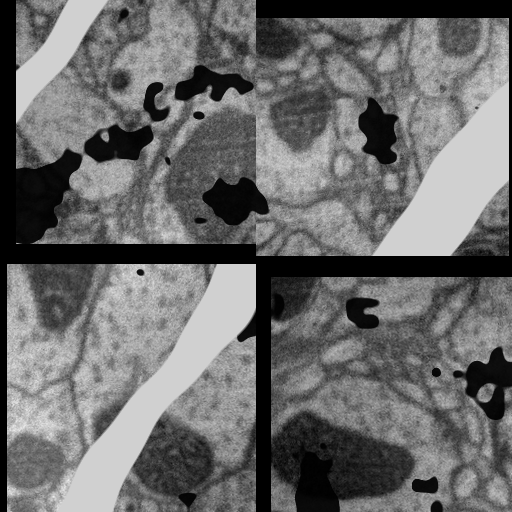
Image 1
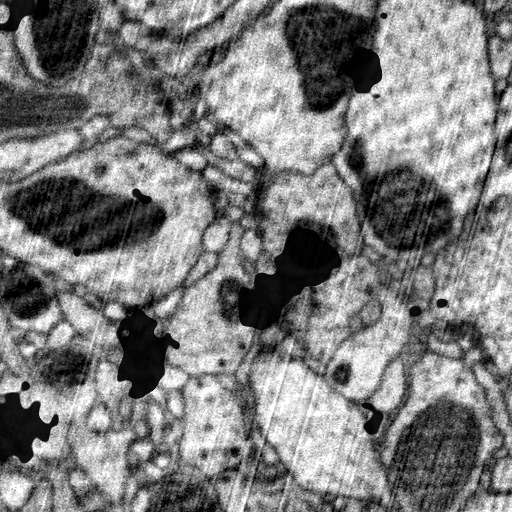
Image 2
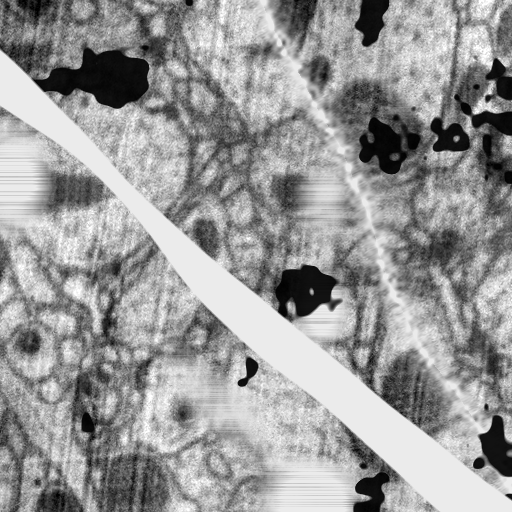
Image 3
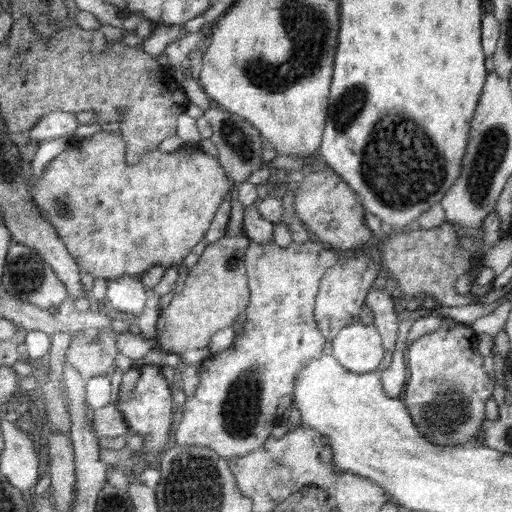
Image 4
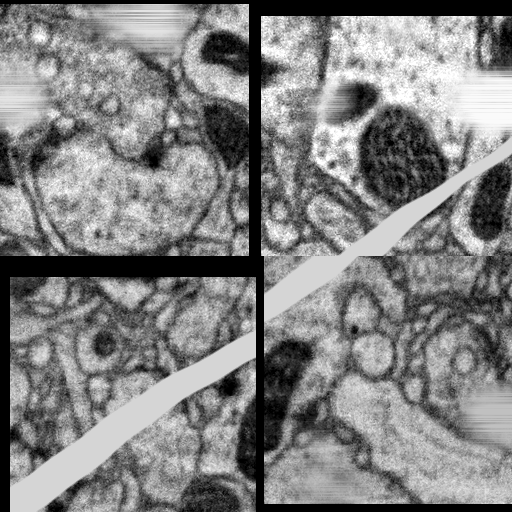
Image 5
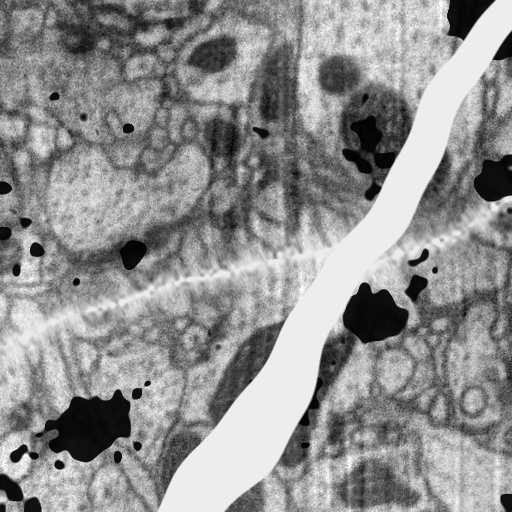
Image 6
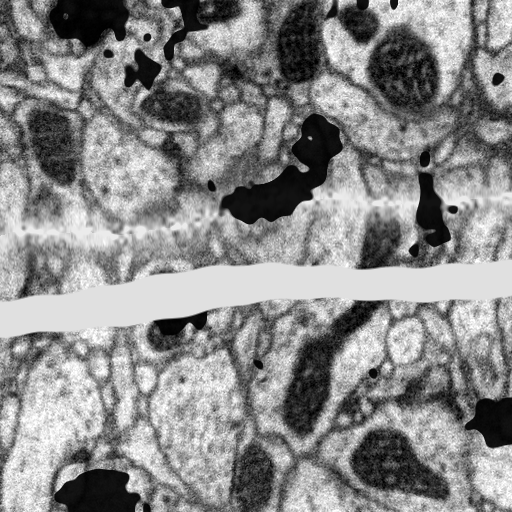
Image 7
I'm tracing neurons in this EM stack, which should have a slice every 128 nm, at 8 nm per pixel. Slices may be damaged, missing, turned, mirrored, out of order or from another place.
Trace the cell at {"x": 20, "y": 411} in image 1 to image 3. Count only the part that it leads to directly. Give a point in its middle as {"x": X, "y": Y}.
{"x": 294, "y": 172}

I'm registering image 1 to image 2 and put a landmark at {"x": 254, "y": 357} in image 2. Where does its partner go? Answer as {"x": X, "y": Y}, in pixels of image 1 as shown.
{"x": 485, "y": 78}

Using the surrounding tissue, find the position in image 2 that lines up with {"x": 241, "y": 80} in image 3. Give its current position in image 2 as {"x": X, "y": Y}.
{"x": 269, "y": 135}

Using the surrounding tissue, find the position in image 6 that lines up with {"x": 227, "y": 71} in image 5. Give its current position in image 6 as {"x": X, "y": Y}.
{"x": 224, "y": 79}

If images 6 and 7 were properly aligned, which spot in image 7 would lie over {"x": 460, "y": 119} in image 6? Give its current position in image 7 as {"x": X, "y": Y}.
{"x": 455, "y": 50}

